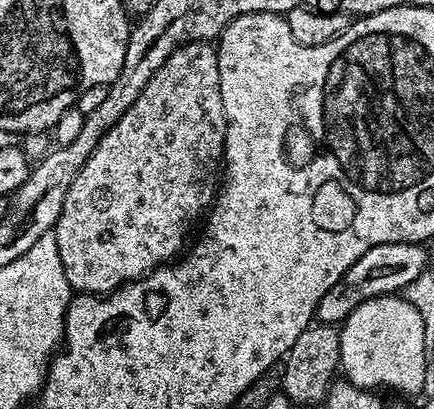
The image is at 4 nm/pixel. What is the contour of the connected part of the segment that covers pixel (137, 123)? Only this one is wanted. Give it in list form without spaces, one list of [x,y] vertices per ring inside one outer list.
[[[191,41],[178,47],[151,75],[151,83],[127,107],[123,119],[99,139],[91,159],[83,163],[83,171],[63,199],[55,232],[70,290],[94,295],[114,293],[120,285],[138,281],[157,266],[172,262],[186,248],[189,224],[212,206],[224,159],[225,112],[217,51],[212,44]]]

